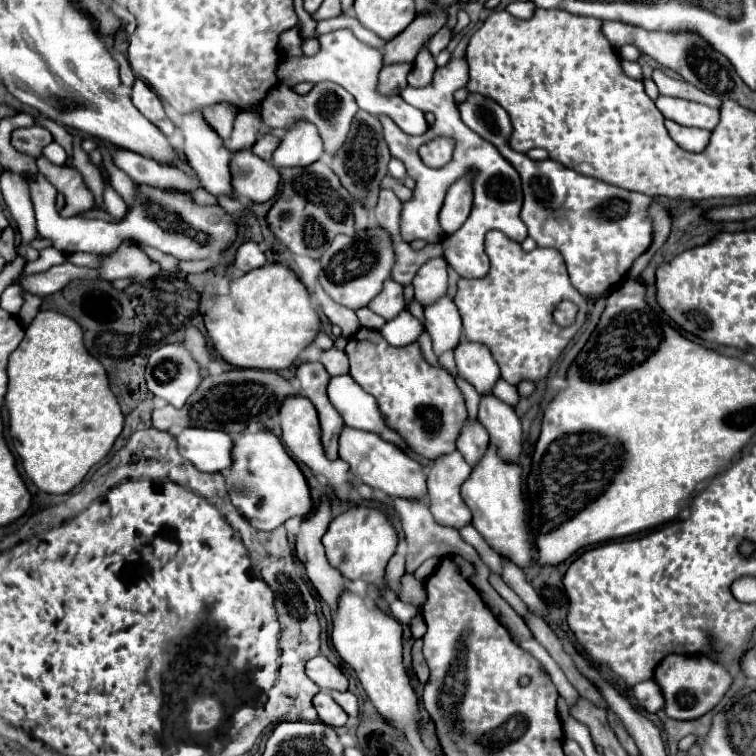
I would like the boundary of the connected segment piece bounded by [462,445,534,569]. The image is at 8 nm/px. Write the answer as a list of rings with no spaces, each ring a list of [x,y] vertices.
[[[490,445],[484,459],[474,467],[472,479],[464,483],[462,499],[470,507],[472,525],[484,537],[484,541],[496,553],[500,553],[502,559],[508,559],[520,569],[528,569],[532,567],[534,541],[528,529],[528,507],[522,495],[520,477],[522,477],[520,467],[508,467],[508,463],[504,463],[504,459],[500,459],[496,451],[492,451],[492,445]]]

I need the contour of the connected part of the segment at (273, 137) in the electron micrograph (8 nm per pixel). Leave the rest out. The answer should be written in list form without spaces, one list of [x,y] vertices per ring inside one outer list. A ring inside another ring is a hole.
[[[266,133],[266,135],[262,135],[262,137],[254,143],[252,153],[258,155],[258,157],[262,157],[264,161],[270,161],[270,159],[272,159],[272,153],[274,153],[274,149],[276,149],[278,145],[280,145],[280,135],[278,135],[278,133]]]

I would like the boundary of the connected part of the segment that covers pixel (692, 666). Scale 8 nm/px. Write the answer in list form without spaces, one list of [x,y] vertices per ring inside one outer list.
[[[668,655],[658,665],[658,673],[654,675],[666,699],[666,715],[672,719],[680,719],[680,721],[698,719],[704,713],[708,713],[712,707],[716,707],[722,701],[722,697],[726,695],[726,691],[730,689],[734,681],[734,677],[724,665],[714,663],[712,659],[704,655],[692,655],[692,657]]]

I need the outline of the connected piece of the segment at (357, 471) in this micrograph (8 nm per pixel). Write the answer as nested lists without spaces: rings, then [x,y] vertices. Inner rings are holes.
[[[344,427],[342,435],[340,435],[340,457],[346,463],[350,463],[350,469],[352,469],[352,475],[356,481],[370,485],[372,489],[380,489],[388,497],[394,497],[394,499],[396,497],[400,497],[400,499],[428,499],[424,467],[418,461],[410,459],[402,449],[384,441],[376,433]]]

